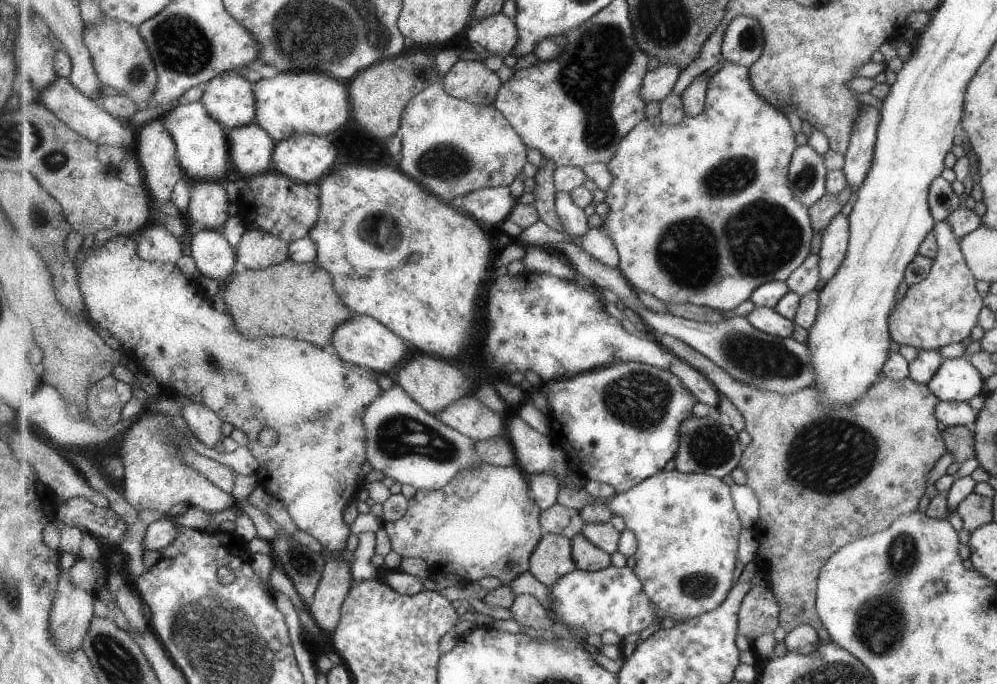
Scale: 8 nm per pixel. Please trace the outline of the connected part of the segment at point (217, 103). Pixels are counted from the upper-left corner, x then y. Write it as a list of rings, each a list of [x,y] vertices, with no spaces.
[[[234,71],[218,74],[206,86],[201,101],[226,129],[248,125],[256,118],[254,83]]]

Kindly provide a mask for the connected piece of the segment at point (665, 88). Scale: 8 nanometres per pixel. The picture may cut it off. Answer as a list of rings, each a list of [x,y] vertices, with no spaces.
[[[669,63],[659,66],[646,74],[640,94],[648,102],[662,102],[673,92],[673,86],[681,74],[681,68],[677,63]]]

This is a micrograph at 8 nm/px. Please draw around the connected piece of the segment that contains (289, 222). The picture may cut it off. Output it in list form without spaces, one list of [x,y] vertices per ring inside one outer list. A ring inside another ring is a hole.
[[[271,170],[239,183],[237,202],[246,230],[259,229],[292,243],[306,237],[318,224],[322,209],[319,191],[308,183],[300,183],[279,171]]]

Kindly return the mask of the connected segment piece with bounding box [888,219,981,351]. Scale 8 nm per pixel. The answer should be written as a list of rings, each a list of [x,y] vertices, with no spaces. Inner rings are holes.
[[[943,219],[934,224],[932,231],[937,238],[938,253],[930,271],[923,280],[909,286],[900,300],[895,300],[888,318],[890,340],[921,351],[938,351],[941,346],[951,342],[961,343],[963,338],[970,336],[970,330],[975,326],[975,316],[981,310],[981,298],[975,290],[976,278],[963,262],[961,246],[951,226]]]

